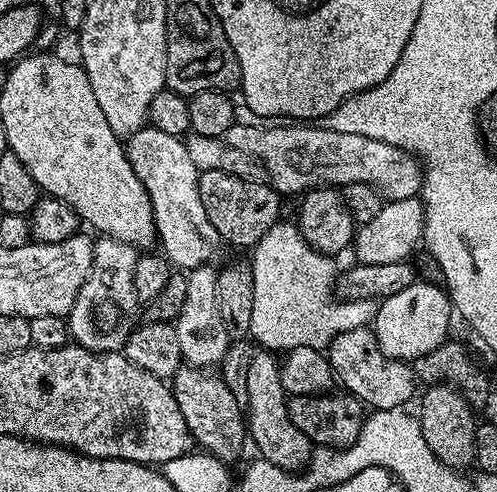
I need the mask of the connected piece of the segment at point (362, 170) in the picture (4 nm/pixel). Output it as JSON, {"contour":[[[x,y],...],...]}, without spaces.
{"contour":[[[234,124],[221,138],[193,134],[186,141],[187,151],[191,154],[200,171],[222,170],[228,174],[238,174],[259,184],[267,184],[282,196],[288,194],[304,195],[318,188],[340,188],[358,182],[374,186],[385,202],[416,198],[421,192],[423,167],[413,155],[395,144],[375,140],[371,136],[355,136],[355,132],[335,132],[323,124],[266,124],[263,126],[239,126]]]}

